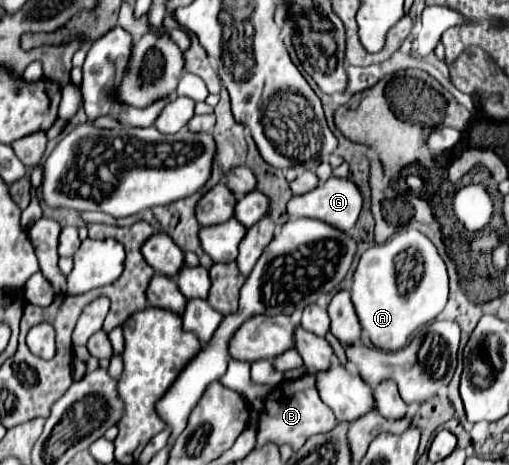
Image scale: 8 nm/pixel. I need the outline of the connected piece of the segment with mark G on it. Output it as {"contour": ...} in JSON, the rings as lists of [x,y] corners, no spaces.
{"contour":[[[331,177],[307,195],[291,197],[287,203],[287,215],[319,219],[335,225],[335,229],[343,229],[343,233],[349,233],[359,217],[361,203],[361,193],[355,183]]]}

